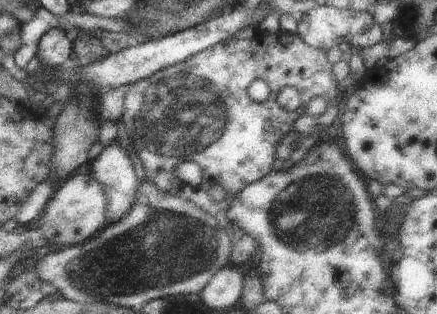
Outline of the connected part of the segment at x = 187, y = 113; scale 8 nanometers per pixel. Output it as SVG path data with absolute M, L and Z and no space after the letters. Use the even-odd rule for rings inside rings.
M257 31L252 38L221 41L162 68L134 82L126 92L123 126L127 128L129 150L141 175L163 192L190 200L211 213L230 236L230 264L246 270L258 248L258 242L247 231L237 228L226 217L232 200L243 187L272 171L276 145L293 129L292 124L305 113L313 98L323 96L329 105L342 103L344 94L332 68L326 50L305 44L297 33ZM260 78L267 82L270 92L267 100L257 103L247 95L247 87ZM287 85L303 92L301 104L293 112L281 107L276 99L279 90ZM184 160L197 162L202 168L199 186L185 185L177 178L175 167ZM215 184L227 190L225 200L215 202L207 194Z

